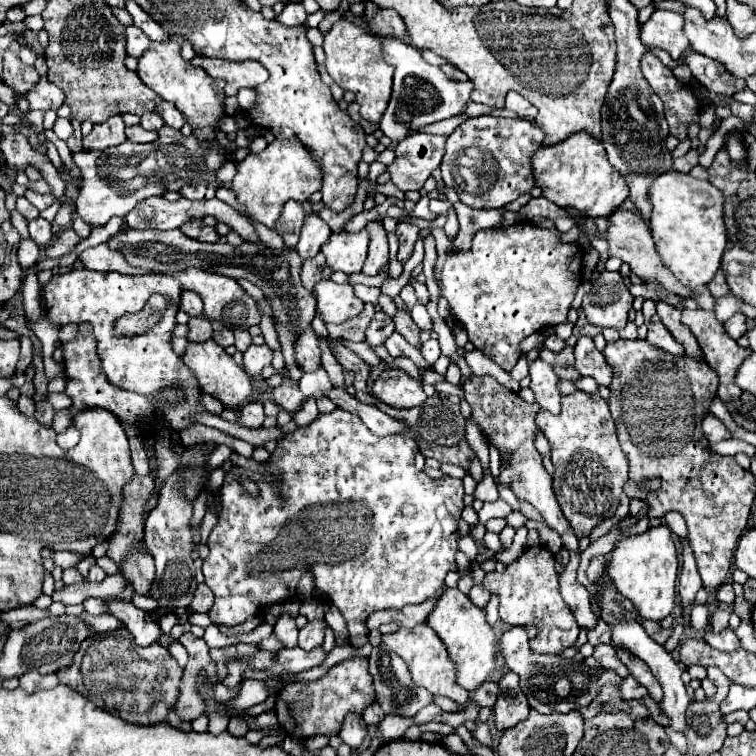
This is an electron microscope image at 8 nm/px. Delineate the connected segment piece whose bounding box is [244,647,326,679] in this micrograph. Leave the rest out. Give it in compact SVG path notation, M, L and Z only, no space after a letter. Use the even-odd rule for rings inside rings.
M300 647L294 649L282 649L274 655L276 659L276 667L274 669L266 669L266 671L256 671L252 667L246 669L244 679L268 679L268 677L282 677L284 673L300 673L304 669L312 669L316 665L320 665L326 659L326 653L322 651L322 647L316 647L314 651L302 651Z

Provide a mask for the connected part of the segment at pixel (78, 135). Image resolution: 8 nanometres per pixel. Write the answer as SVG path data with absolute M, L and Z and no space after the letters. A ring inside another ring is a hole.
M71 123L73 127L73 133L70 135L70 139L66 141L68 143L68 147L70 147L70 151L72 153L76 153L82 151L84 147L82 147L82 132L81 132L81 123Z

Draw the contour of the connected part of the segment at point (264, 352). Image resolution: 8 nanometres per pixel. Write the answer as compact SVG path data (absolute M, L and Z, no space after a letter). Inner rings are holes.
M250 345L244 351L244 365L248 375L260 375L266 365L272 361L272 349L268 345Z

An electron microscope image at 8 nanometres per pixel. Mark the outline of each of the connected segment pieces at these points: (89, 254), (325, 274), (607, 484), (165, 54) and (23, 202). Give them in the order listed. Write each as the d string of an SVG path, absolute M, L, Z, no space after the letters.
M106 243L98 245L98 247L92 247L92 249L86 249L78 255L78 259L92 271L118 271L118 273L126 273L126 275L140 275L140 273L146 273L146 269L138 269L138 267L132 267L126 263L124 255L120 251L114 251L110 249Z
M318 253L312 259L306 259L302 265L302 283L308 291L314 291L314 285L322 279L330 279L330 267L326 265L326 259L322 253Z
M576 391L572 395L562 397L562 411L558 415L552 415L548 411L538 411L536 415L536 425L538 429L546 435L550 447L552 447L552 463L554 463L554 495L560 503L560 509L568 523L572 525L574 533L578 539L590 537L592 529L598 527L602 521L612 519L618 501L622 495L622 487L628 481L628 467L626 467L626 457L622 455L618 437L616 437L616 425L610 415L608 403L598 395L590 395L584 391Z
M168 39L166 43L152 41L150 49L138 59L138 75L164 101L174 103L176 109L182 111L182 115L194 129L192 135L200 141L202 147L220 151L224 155L224 161L234 161L234 151L220 145L220 141L216 137L218 121L222 121L226 117L226 111L224 111L224 99L226 99L224 85L226 83L222 83L224 79L214 79L214 77L206 75L206 71L202 71L200 67L194 67L194 65L190 65L190 61L184 61L180 57L180 45L172 39Z
M18 197L16 209L18 209L18 211L20 211L28 221L32 221L32 219L36 219L36 217L38 217L38 209L36 209L28 199L24 199L24 197Z

